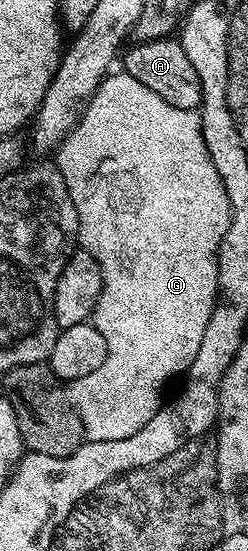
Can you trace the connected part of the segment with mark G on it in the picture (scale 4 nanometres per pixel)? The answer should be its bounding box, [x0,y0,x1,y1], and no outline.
[54,70,232,442]

